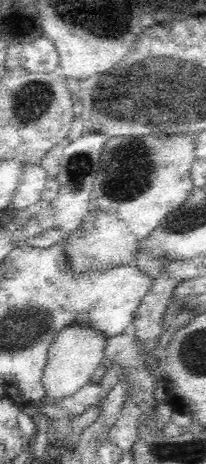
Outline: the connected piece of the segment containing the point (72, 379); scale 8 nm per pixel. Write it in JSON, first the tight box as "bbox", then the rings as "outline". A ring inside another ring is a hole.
{"bbox":[41,326,109,402],"outline":[[[69,326],[69,328],[65,328],[65,330],[61,330],[61,334],[55,338],[55,342],[53,342],[53,346],[49,348],[49,360],[47,360],[47,366],[45,366],[45,370],[43,370],[43,378],[41,378],[41,382],[43,382],[43,390],[45,390],[45,396],[47,396],[47,402],[49,402],[49,398],[51,400],[59,400],[59,398],[69,398],[69,396],[73,396],[73,394],[77,394],[87,382],[91,382],[91,378],[93,378],[93,374],[99,370],[99,366],[105,362],[105,342],[107,342],[109,338],[105,338],[101,332],[97,332],[97,330],[93,330],[91,326]]]}

